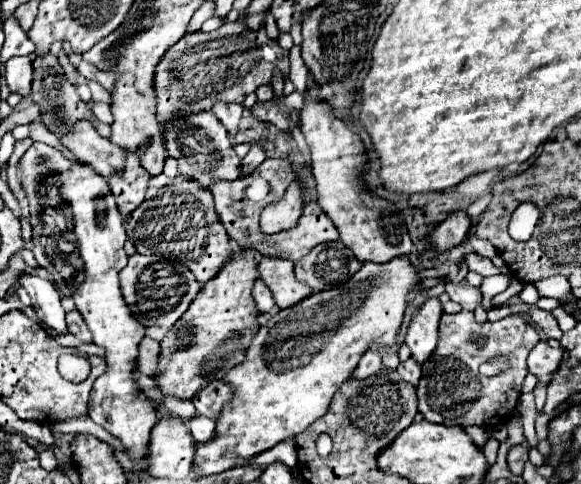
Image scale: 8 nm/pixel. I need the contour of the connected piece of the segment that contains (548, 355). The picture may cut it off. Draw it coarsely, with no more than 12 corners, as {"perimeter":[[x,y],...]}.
{"perimeter":[[540,341],[528,355],[528,371],[538,377],[533,390],[542,411],[562,349]]}

